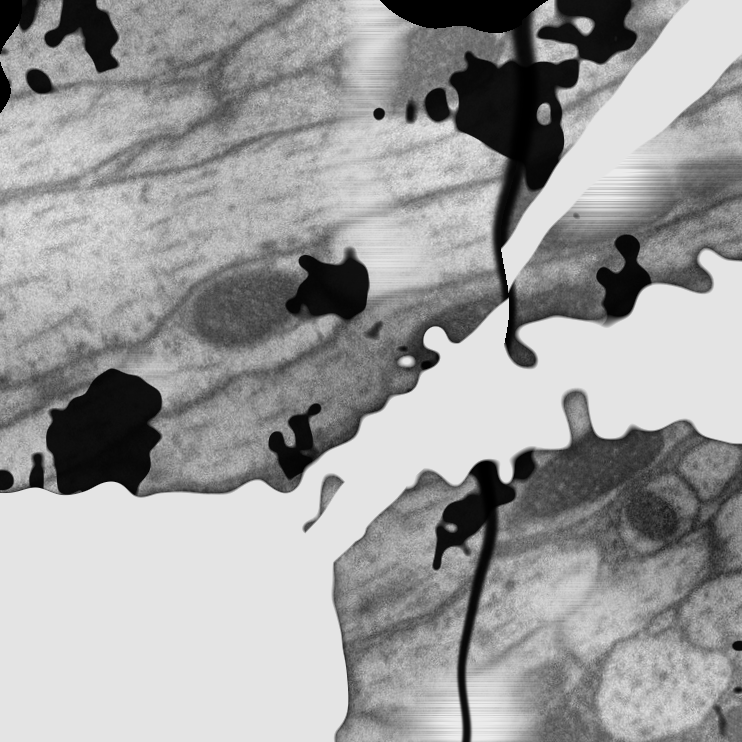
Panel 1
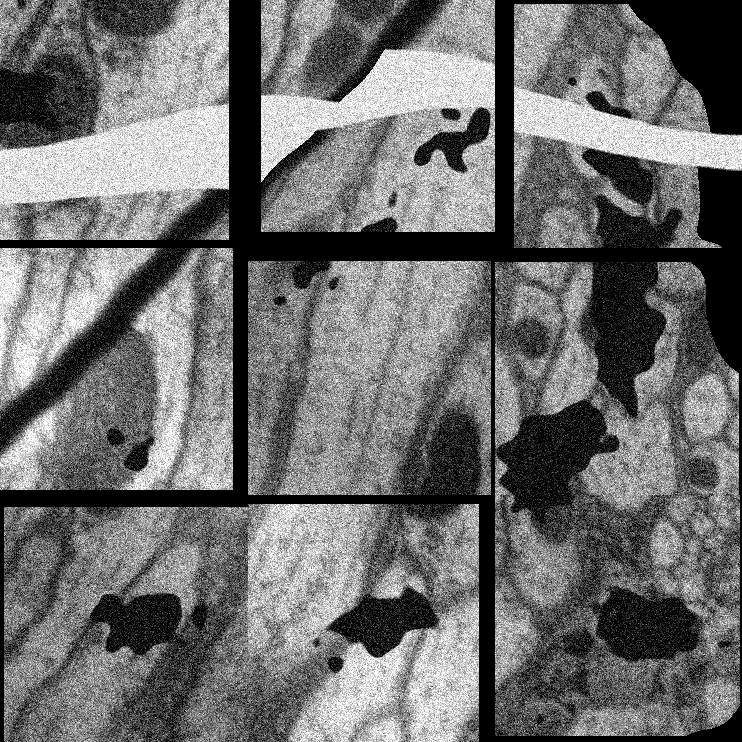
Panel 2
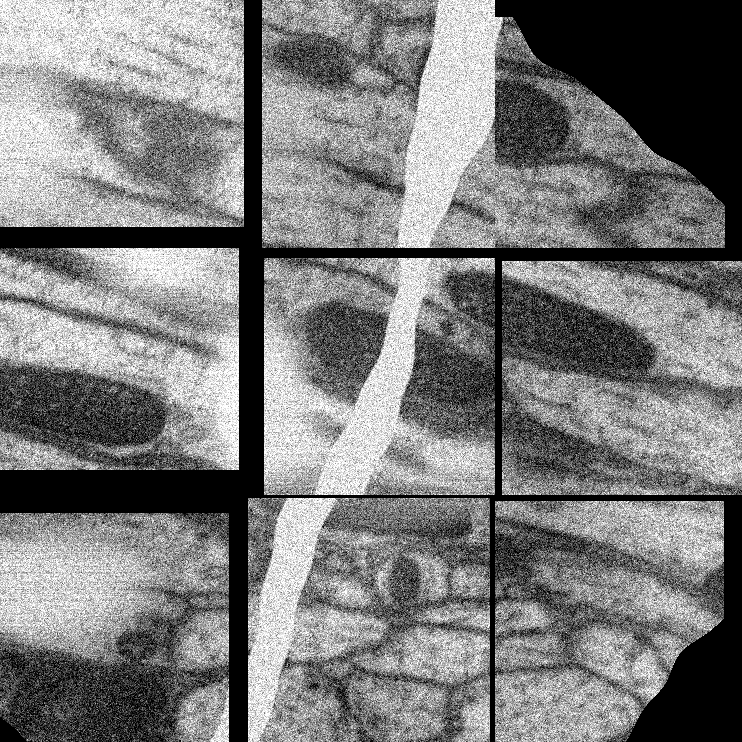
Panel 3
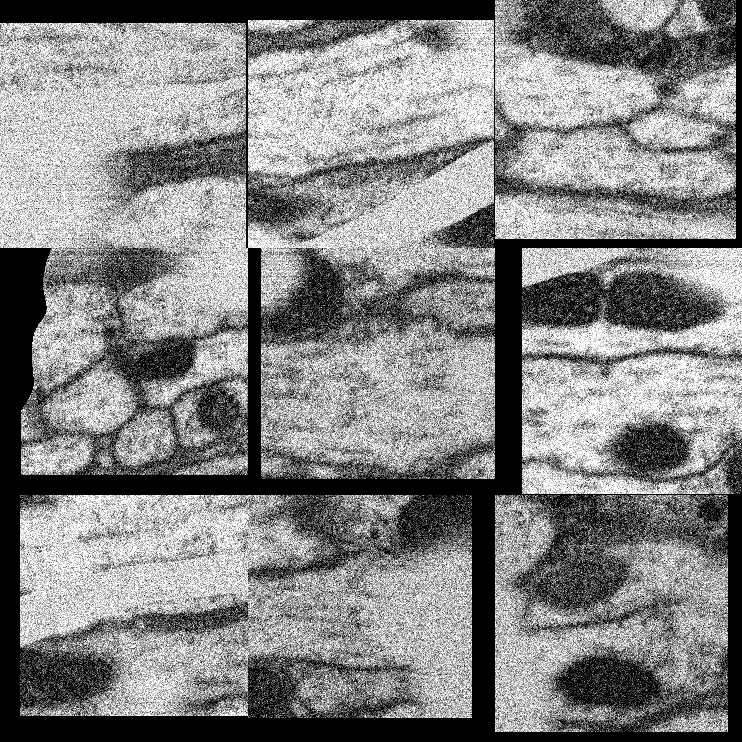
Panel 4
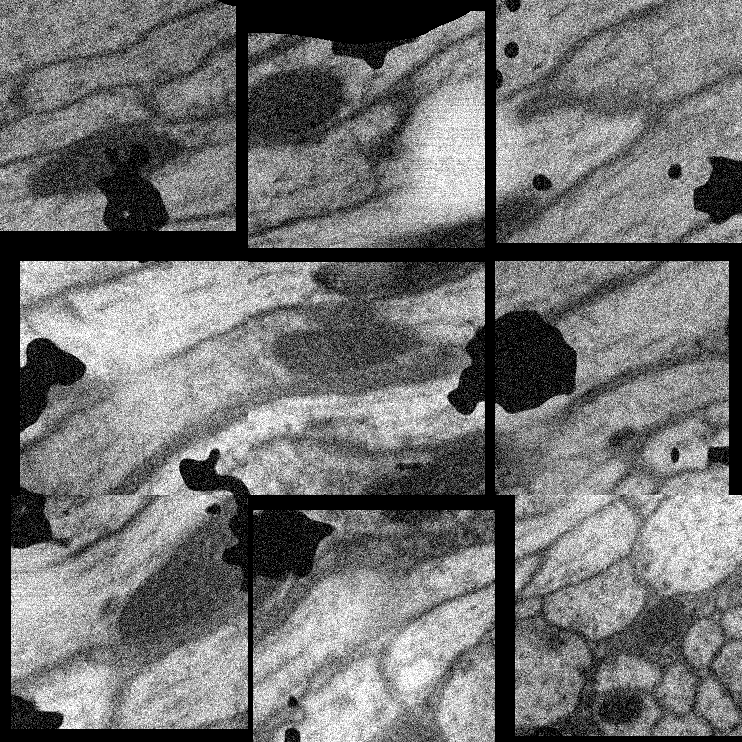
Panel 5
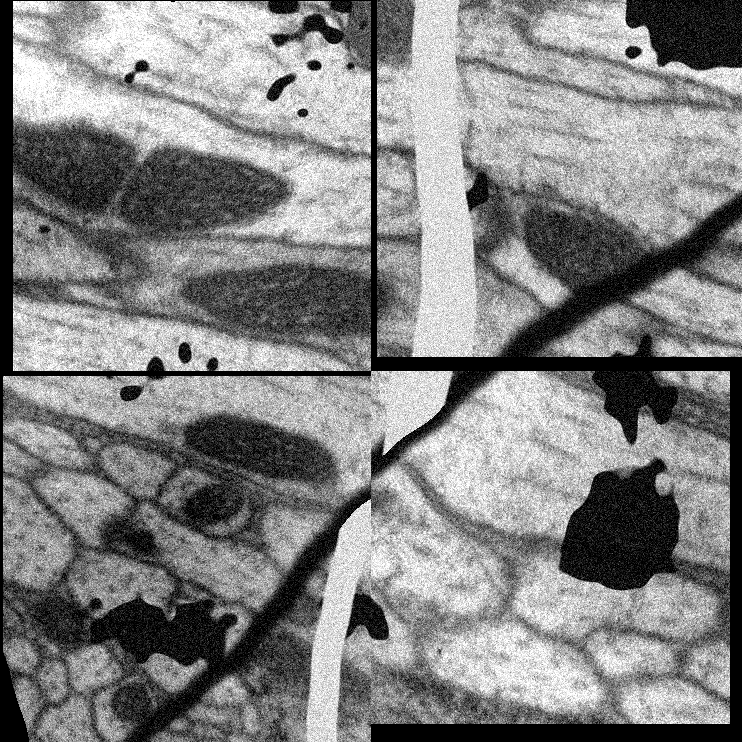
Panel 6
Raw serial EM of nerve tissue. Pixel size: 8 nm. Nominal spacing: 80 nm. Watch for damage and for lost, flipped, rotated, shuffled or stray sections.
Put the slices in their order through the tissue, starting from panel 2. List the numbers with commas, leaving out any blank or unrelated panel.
2, 4, 6, 1, 3, 5

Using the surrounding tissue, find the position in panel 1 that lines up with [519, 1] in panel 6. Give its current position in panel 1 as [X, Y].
[269, 73]

